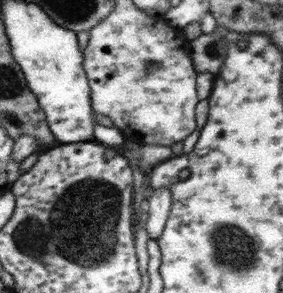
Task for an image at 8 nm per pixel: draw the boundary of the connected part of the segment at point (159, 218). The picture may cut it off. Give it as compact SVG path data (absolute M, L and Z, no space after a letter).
M167 188L149 191L147 195L149 201L148 217L142 222L148 236L157 239L163 234L165 222L171 210L171 192Z

